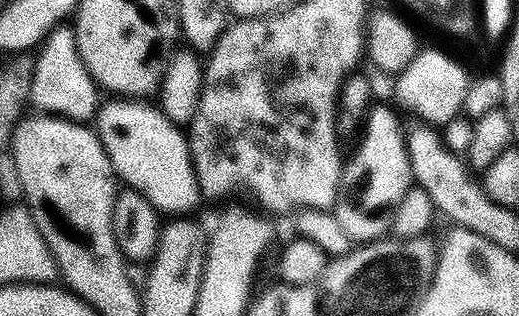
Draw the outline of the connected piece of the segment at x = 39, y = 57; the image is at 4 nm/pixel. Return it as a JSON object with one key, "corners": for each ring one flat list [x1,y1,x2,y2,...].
{"corners":[[59,25,46,36,34,60,31,104,39,112,60,115,63,119,90,121,100,107,100,88,80,57,73,26]]}

